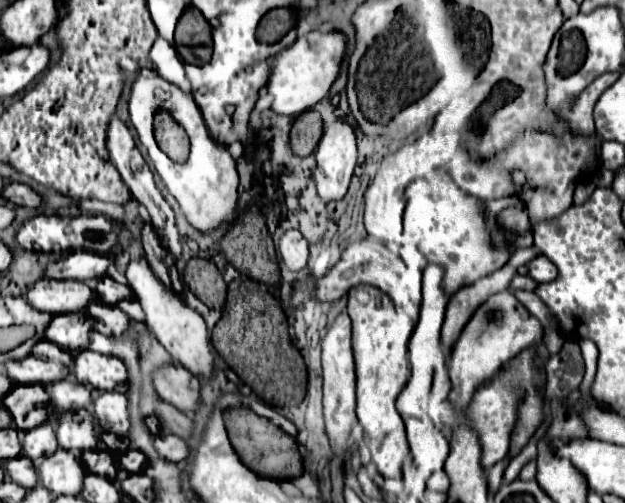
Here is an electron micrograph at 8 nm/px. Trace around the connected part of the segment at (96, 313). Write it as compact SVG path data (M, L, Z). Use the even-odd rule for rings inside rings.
M92 303L88 307L88 313L94 319L94 329L106 337L112 337L112 335L122 337L130 329L130 323L132 323L132 319L124 311L110 305Z

